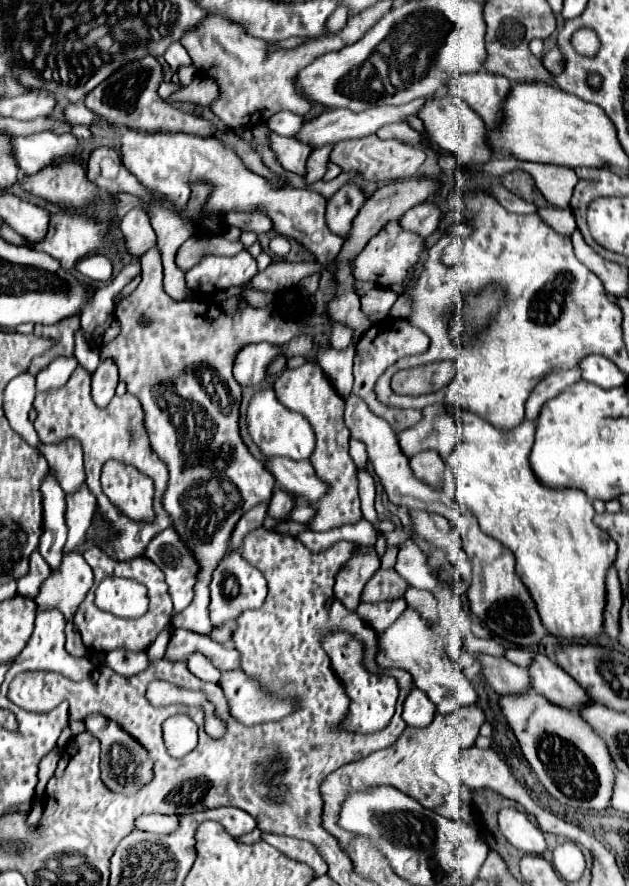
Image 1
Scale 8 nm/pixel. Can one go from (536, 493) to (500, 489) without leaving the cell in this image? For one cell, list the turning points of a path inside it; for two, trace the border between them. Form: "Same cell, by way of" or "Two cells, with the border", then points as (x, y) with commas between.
Same cell, by way of (519, 489)

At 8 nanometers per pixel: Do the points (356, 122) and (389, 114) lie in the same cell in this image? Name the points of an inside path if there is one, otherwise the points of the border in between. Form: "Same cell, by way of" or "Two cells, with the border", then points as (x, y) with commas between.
Same cell, by way of (361, 122)

